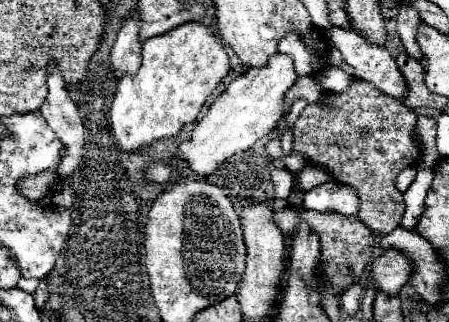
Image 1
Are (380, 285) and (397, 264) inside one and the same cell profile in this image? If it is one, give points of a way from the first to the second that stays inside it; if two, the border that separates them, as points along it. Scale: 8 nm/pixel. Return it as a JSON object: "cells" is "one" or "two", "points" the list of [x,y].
{"cells":"one","points":[[400,278]]}

